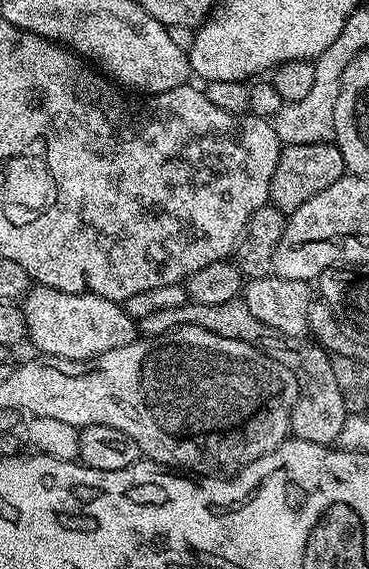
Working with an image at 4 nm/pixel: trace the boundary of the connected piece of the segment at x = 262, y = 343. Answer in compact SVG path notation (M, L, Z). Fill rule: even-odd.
M242 297L229 300L225 304L197 304L188 301L187 305L181 308L161 308L161 312L152 312L150 316L138 319L137 322L138 333L144 339L165 336L178 326L196 326L205 328L217 336L241 340L257 348L265 356L277 360L277 364L289 368L299 385L299 399L291 413L291 434L322 446L338 443L341 427L345 424L348 412L345 400L341 396L341 387L333 376L332 355L318 342L307 336L285 336L285 332L269 328L269 324L257 320L257 316L249 312L249 304L245 304Z

